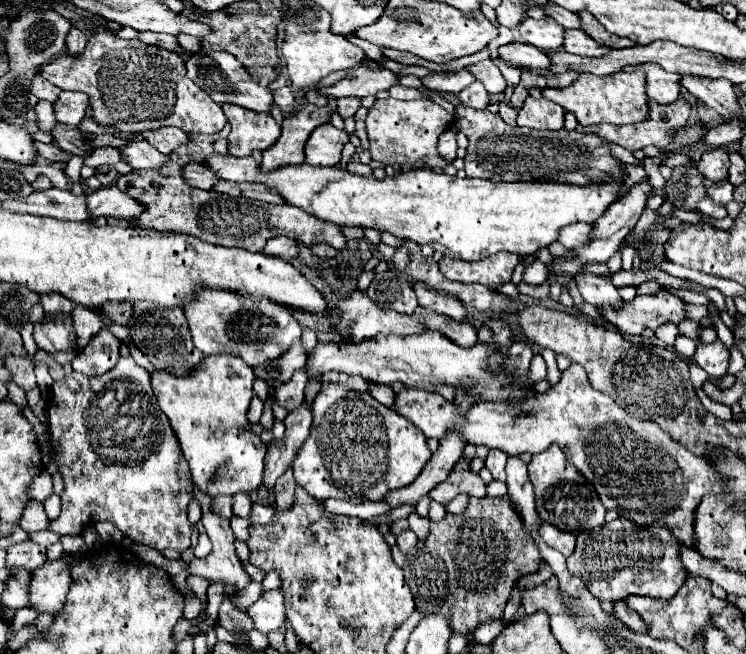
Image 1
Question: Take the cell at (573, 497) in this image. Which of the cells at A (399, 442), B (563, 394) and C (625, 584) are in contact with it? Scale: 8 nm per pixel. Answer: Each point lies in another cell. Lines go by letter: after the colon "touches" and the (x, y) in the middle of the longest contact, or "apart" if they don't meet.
A: apart
B: touches (575, 469)
C: touches (591, 528)

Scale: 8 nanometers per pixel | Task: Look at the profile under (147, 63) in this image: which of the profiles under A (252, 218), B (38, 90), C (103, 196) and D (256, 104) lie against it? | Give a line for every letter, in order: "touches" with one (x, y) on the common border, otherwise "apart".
A: touches (204, 133)
B: touches (50, 82)
C: apart
D: touches (199, 87)

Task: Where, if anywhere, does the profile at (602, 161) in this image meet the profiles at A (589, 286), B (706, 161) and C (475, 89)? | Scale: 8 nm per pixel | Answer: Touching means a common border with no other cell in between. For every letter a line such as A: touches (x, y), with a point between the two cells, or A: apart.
A: apart
B: apart
C: touches (475, 108)

